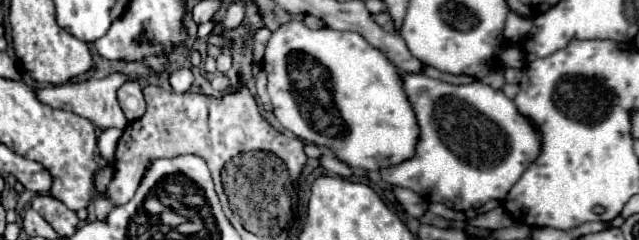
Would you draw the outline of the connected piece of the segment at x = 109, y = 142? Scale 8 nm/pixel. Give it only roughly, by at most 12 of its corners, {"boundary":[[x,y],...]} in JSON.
{"boundary":[[103,129],[97,139],[101,159],[113,163],[121,129]]}

